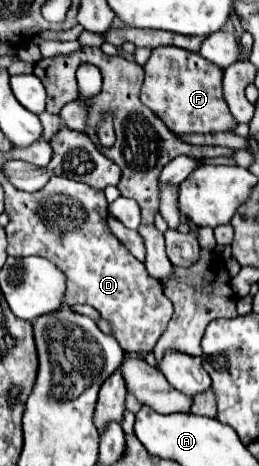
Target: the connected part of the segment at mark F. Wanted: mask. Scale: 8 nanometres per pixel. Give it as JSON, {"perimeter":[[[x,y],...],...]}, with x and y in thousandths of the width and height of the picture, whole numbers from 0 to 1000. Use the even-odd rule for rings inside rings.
{"perimeter":[[[602,101],[556,139],[556,157],[541,217],[676,288],[834,285],[911,273],[911,255],[857,204],[857,148],[803,135],[780,118],[695,101]]]}

